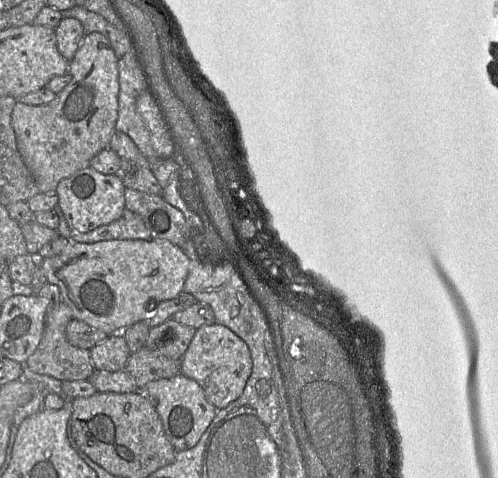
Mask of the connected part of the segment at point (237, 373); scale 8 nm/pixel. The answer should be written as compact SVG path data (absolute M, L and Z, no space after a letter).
M217 323L197 328L181 358L181 373L200 385L216 409L227 407L241 396L251 372L252 357L247 344L228 327Z

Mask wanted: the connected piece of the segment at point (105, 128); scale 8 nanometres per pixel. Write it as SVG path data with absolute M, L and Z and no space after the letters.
M86 33L81 45L68 62L70 83L54 100L42 105L16 102L11 115L20 156L32 174L40 193L53 193L62 179L90 166L91 160L102 150L110 148L110 140L116 131L118 118L118 58L109 40L101 33Z

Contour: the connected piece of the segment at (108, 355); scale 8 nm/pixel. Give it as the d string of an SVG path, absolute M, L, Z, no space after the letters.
M112 334L90 349L92 364L99 371L125 370L130 354L122 334Z

